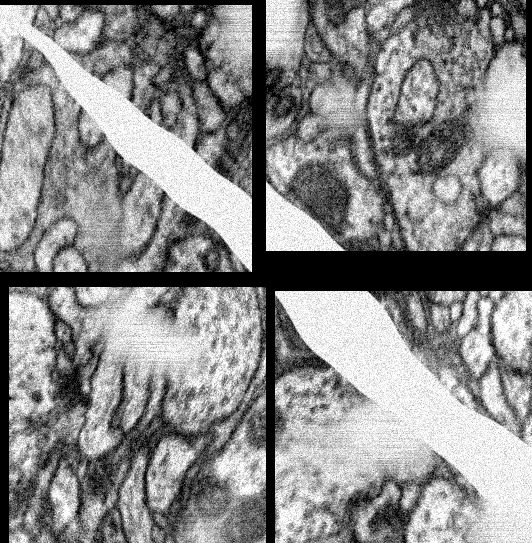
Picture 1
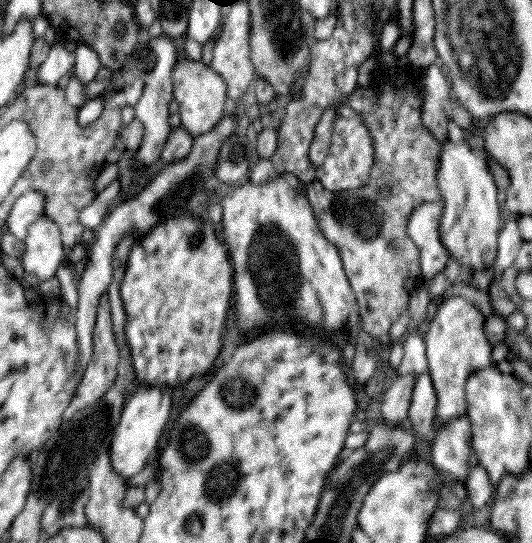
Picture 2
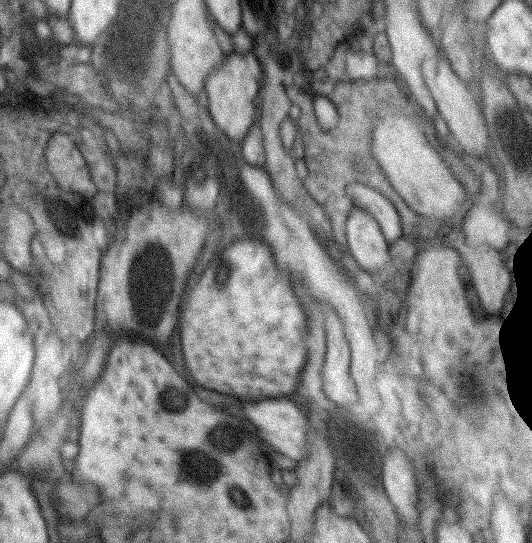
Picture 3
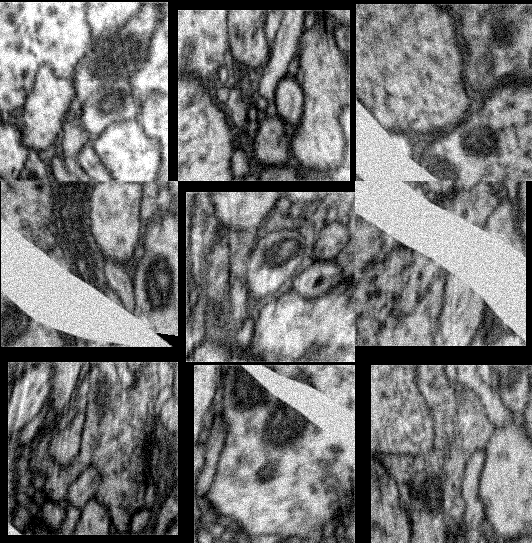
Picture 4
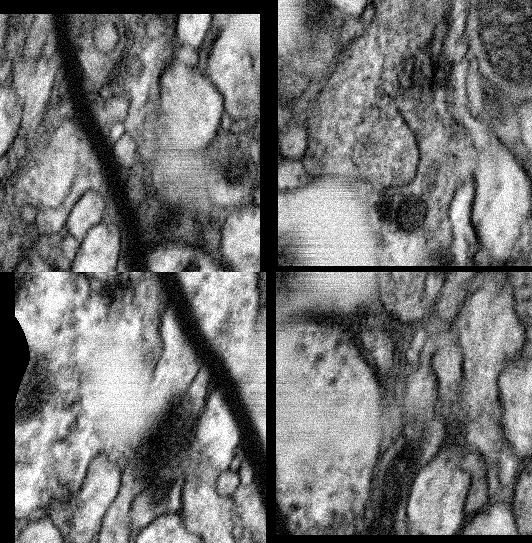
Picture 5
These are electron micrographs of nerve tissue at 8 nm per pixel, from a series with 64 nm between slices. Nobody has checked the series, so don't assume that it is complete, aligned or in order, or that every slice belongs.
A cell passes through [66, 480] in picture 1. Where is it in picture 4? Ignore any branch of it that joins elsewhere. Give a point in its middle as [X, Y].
[42, 117]

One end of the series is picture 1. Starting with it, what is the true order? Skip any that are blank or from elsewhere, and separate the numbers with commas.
1, 3, 2, 5, 4

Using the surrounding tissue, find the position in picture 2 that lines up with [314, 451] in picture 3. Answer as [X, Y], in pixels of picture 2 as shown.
[110, 458]

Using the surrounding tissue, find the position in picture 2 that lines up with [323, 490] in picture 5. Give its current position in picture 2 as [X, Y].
[277, 494]

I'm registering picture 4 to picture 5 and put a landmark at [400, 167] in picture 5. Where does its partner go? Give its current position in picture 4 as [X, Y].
[420, 441]

